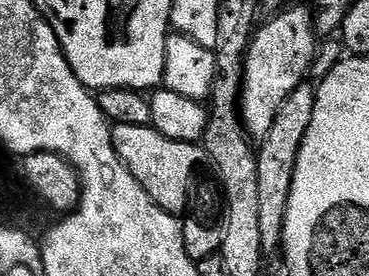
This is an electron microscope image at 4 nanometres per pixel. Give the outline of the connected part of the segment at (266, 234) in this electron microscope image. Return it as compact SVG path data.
M303 82L295 87L289 97L285 97L285 105L277 109L277 121L273 121L273 129L269 129L269 137L258 144L255 160L257 161L257 218L261 225L261 245L264 256L278 252L283 245L283 226L285 213L289 209L289 193L293 189L293 177L297 169L297 157L301 153L301 145L305 141L305 133L309 133L309 121L313 121L313 105L315 104L314 86Z

